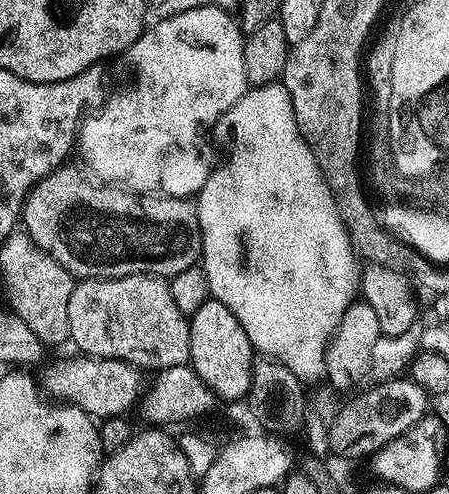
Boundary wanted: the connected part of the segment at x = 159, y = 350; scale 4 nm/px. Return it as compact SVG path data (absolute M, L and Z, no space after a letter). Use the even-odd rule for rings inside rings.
M155 274L77 281L66 308L68 336L81 355L117 358L132 366L183 366L190 359L189 315L178 312L168 282Z

